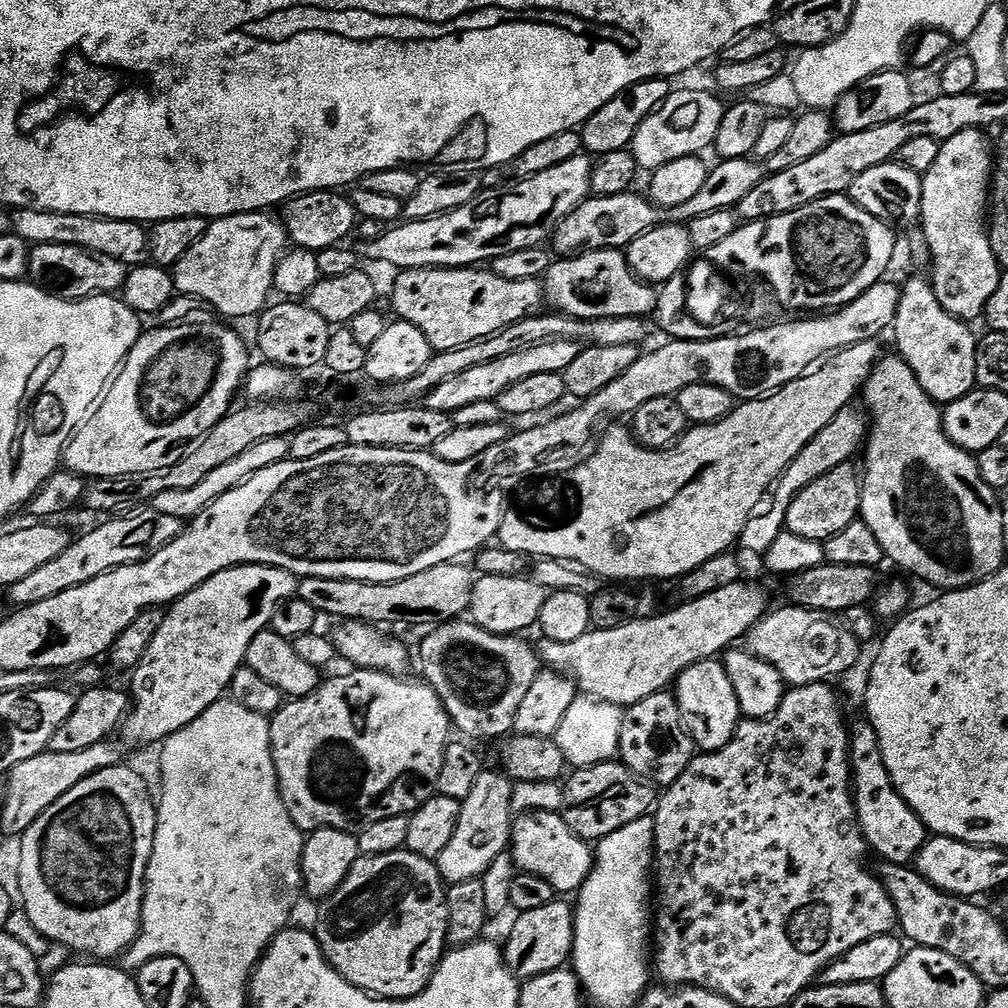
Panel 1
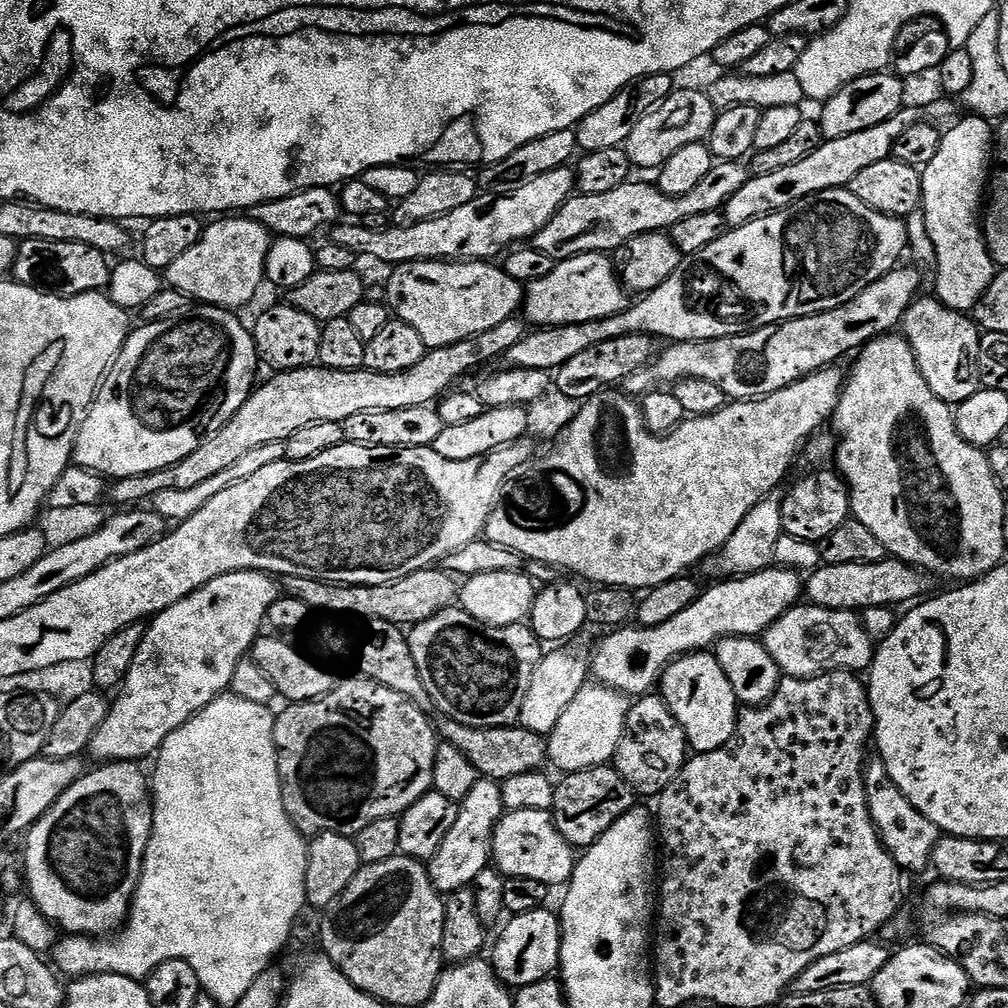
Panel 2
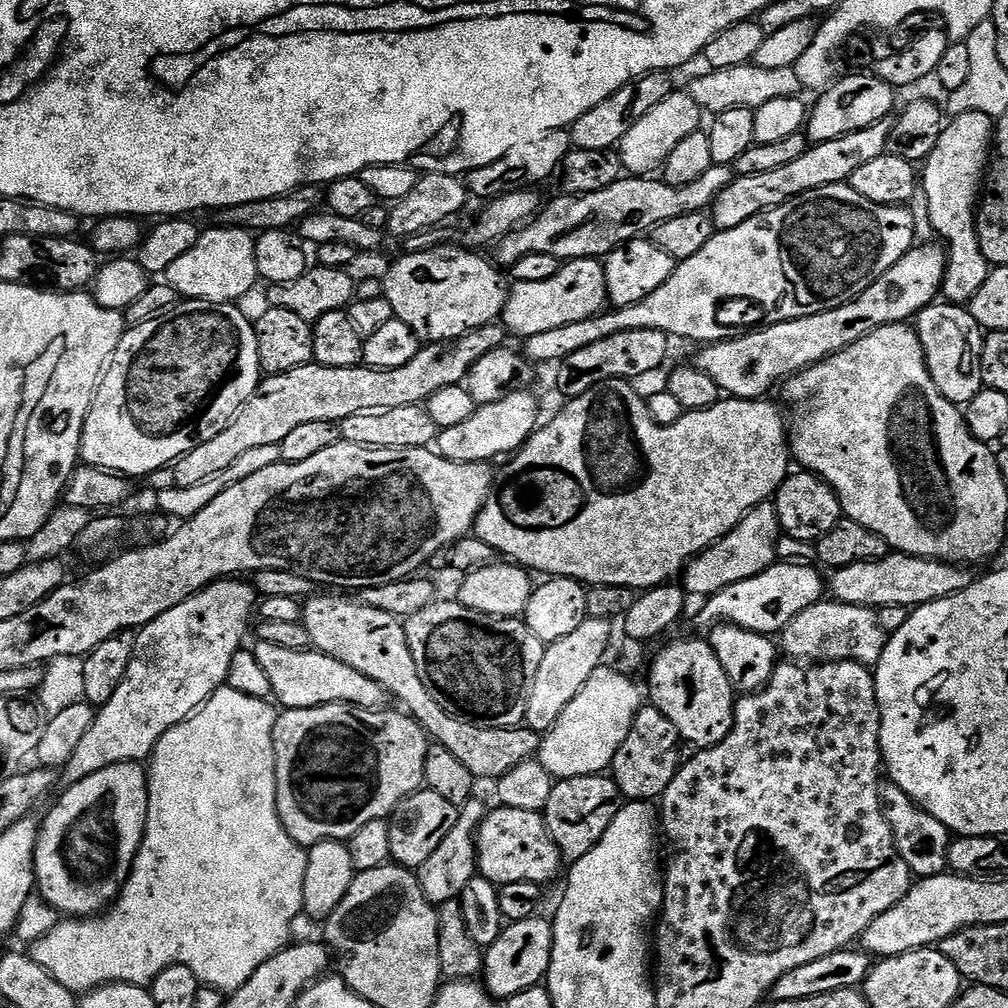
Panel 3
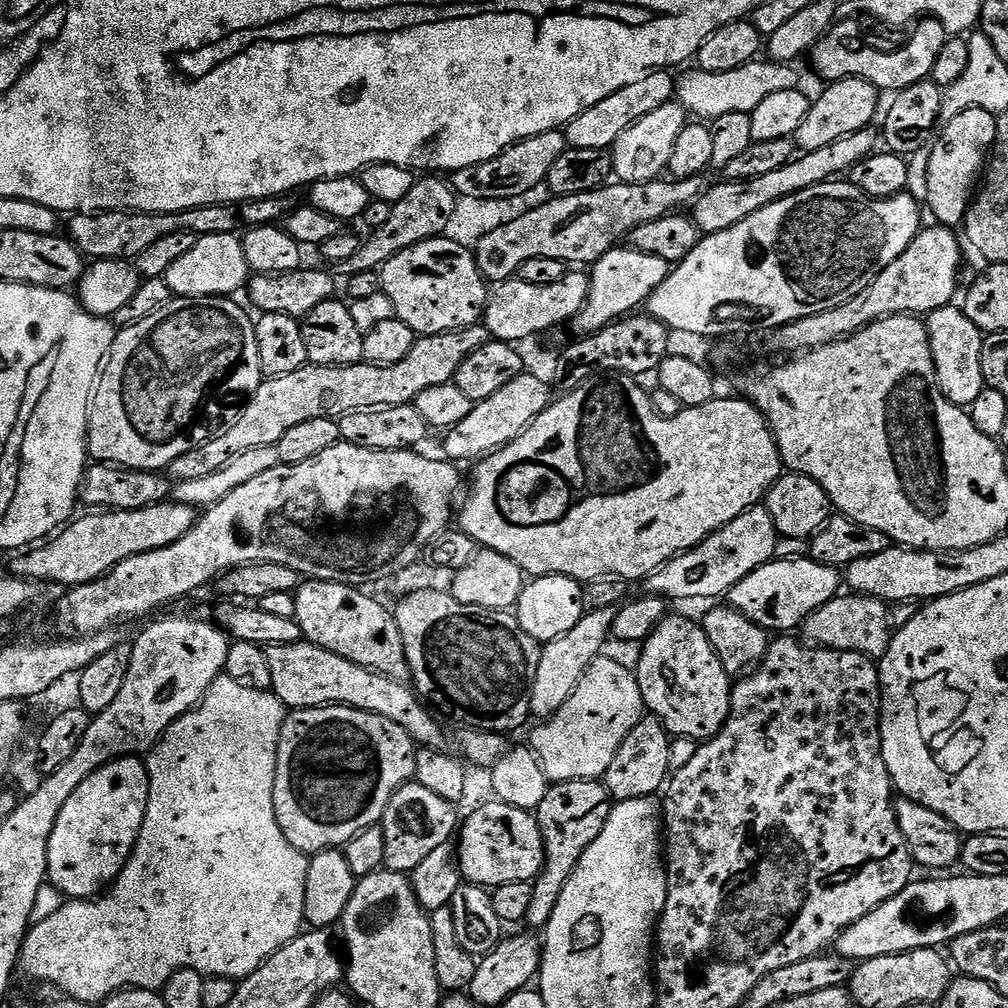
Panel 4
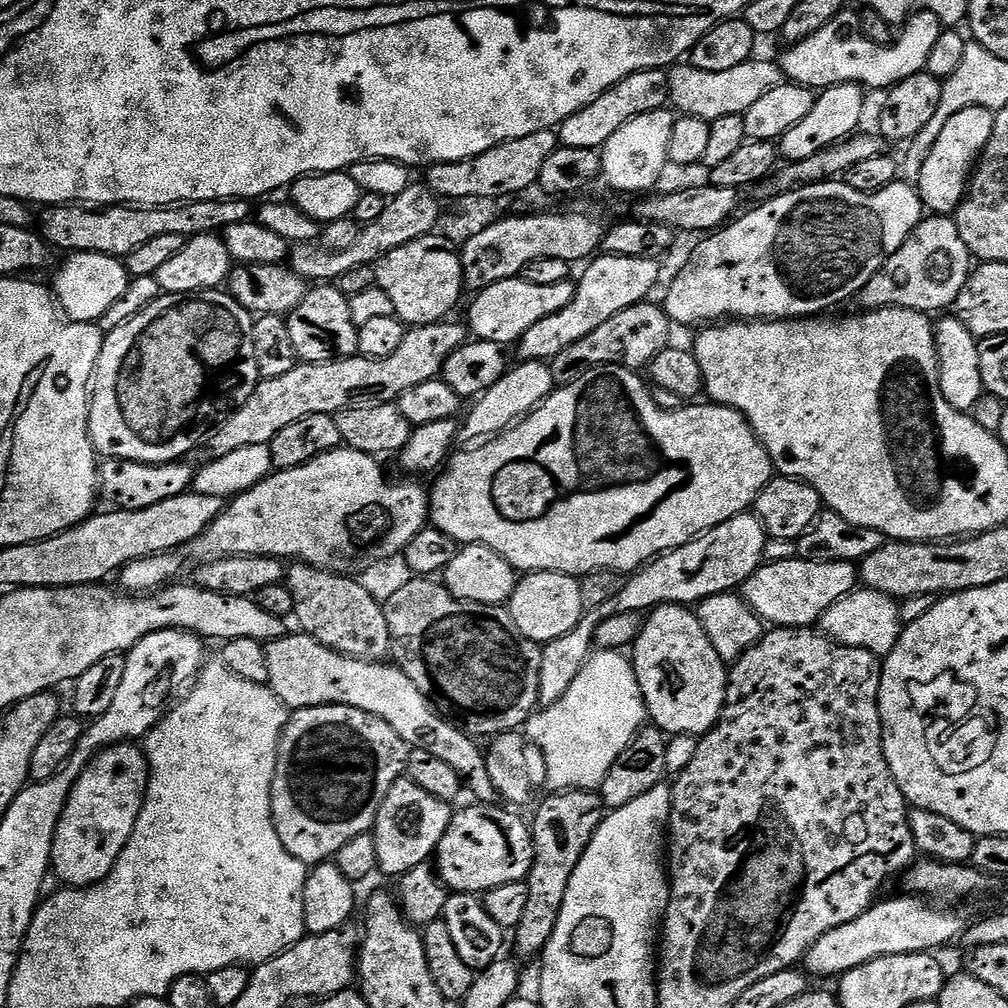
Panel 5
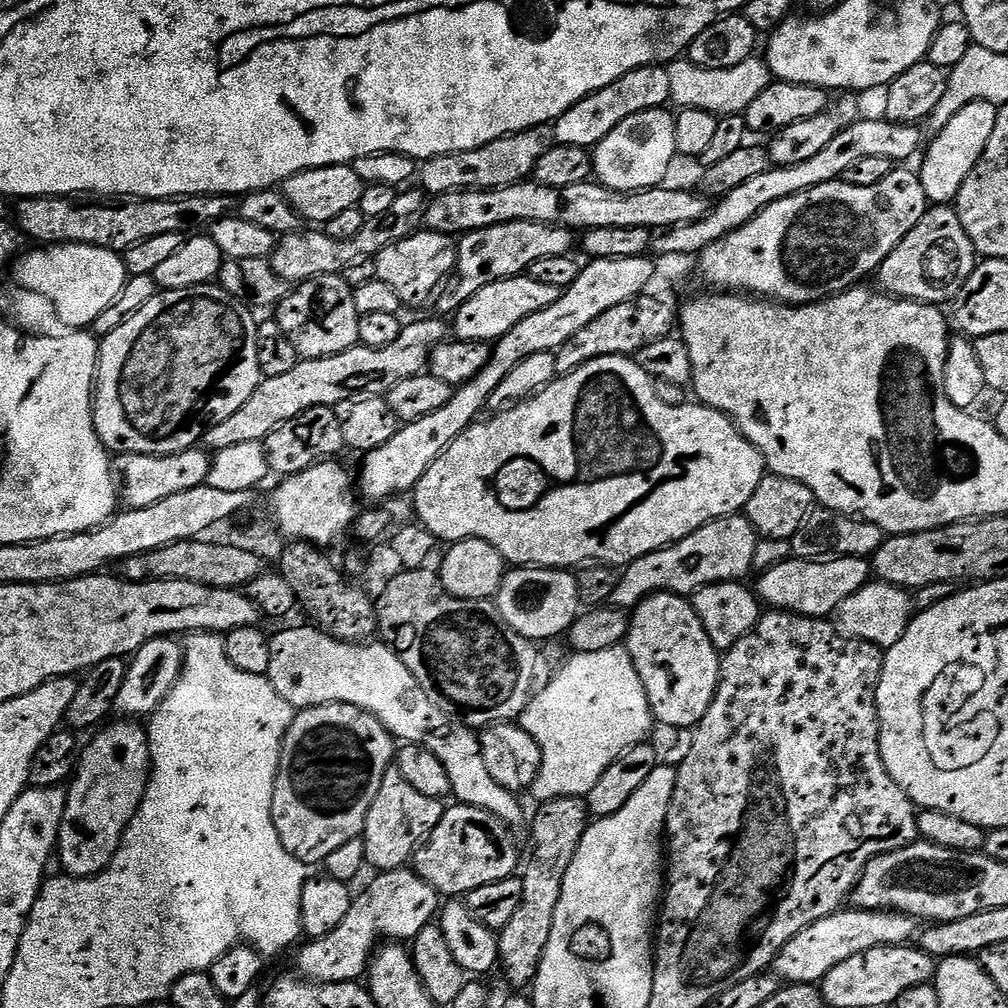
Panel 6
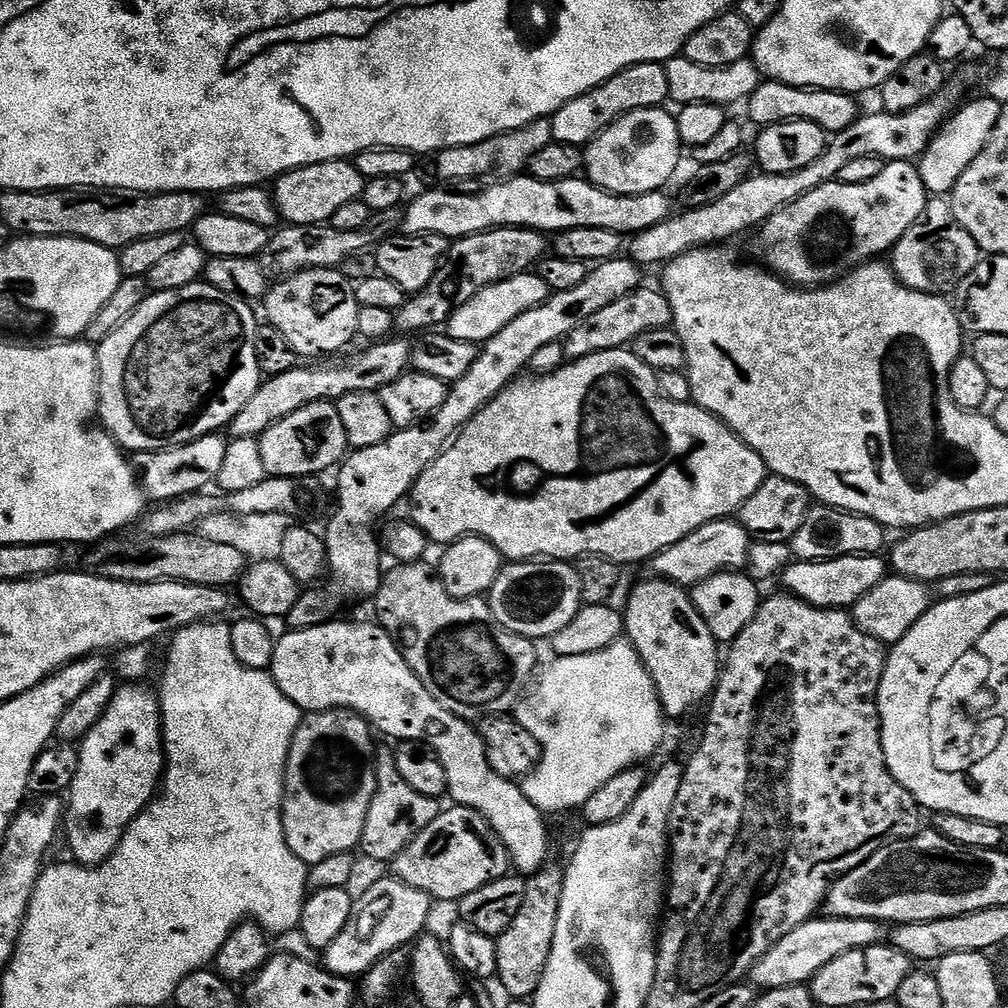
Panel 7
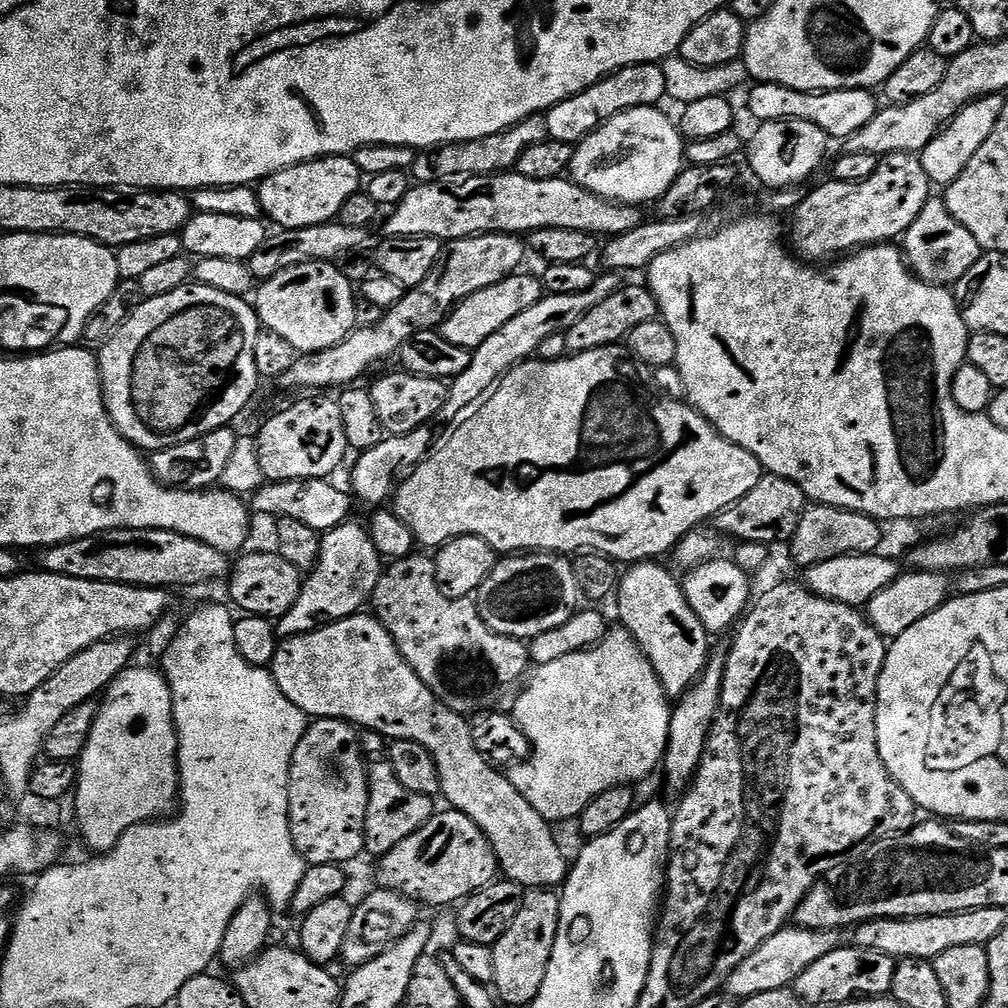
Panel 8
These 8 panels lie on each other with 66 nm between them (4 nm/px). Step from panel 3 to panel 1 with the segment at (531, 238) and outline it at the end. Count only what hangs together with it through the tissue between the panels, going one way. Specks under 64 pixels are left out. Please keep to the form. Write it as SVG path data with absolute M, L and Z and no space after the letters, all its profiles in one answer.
M752 158L743 160L720 160L719 163L709 171L706 178L706 186L690 198L690 202L682 202L682 206L673 208L660 208L652 203L647 195L638 194L639 191L623 192L613 196L592 196L582 201L570 213L550 237L550 248L557 257L567 258L569 256L581 256L584 252L597 252L603 248L614 248L617 250L627 249L634 238L646 234L650 230L659 228L661 224L687 225L688 221L698 218L702 214L714 214L714 210L735 209L737 204L762 182L766 175L763 163Z

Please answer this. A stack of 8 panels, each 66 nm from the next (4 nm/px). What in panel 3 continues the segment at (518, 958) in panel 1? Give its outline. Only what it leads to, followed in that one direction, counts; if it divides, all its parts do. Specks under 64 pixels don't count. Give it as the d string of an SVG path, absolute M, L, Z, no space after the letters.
M537 914L525 920L509 923L501 931L496 941L485 951L482 983L490 995L496 997L497 1001L506 1002L511 996L518 994L522 990L537 987L547 977L550 958L554 950L554 934L552 933L552 920L548 918L543 920L542 917L543 915Z

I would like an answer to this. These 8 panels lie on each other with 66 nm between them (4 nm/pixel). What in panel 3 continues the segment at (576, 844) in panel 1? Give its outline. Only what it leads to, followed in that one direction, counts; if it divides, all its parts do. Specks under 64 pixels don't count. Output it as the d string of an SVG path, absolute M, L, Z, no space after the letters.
M496 806L493 812L491 809L485 815L476 832L476 866L479 875L486 877L491 884L534 882L548 886L559 874L560 864L560 851L554 838L550 838L541 813Z

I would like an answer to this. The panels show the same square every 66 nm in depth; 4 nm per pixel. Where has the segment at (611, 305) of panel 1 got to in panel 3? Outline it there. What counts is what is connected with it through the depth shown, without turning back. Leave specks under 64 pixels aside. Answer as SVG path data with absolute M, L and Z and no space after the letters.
M599 259L569 260L561 263L558 274L554 278L546 278L546 282L522 282L511 285L508 301L504 307L502 323L509 333L521 338L534 334L543 334L545 330L555 330L557 326L570 326L570 322L582 322L591 316L599 316L608 304L608 287L603 263Z

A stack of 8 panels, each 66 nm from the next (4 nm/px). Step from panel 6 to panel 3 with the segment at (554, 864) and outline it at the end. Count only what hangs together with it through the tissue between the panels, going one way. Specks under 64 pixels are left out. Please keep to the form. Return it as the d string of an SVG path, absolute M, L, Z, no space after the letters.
M611 775L575 776L553 783L542 815L561 857L565 861L575 862L599 842L602 834L606 834L610 822L614 822L621 807L622 797Z

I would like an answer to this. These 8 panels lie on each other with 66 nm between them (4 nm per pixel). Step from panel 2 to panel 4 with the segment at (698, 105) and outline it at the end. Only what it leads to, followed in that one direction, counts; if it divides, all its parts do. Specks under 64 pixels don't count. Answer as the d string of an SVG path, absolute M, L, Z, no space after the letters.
M673 102L658 106L654 114L646 114L630 125L610 149L615 179L625 184L645 184L647 180L663 177L670 162L670 154L674 151L674 142L678 142L678 134L682 134L689 120L689 113L681 104Z

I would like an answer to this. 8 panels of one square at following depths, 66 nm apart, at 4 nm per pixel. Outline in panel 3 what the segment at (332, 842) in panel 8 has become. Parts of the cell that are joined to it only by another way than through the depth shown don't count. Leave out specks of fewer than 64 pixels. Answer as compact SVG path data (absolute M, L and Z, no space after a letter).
M323 704L317 708L289 708L277 715L276 725L272 731L274 758L276 759L276 809L286 834L290 834L290 838L294 838L294 842L298 842L301 846L311 846L323 840L346 842L361 826L366 826L366 822L387 820L407 796L419 792L425 787L424 771L430 743L428 733L407 711L384 711L380 708L359 708L356 704Z

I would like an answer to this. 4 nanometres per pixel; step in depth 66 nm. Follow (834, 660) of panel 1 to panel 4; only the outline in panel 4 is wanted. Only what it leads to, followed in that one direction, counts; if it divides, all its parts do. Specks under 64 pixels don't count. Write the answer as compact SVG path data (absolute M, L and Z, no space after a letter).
M841 594L826 602L805 618L803 639L817 648L833 648L839 652L860 652L864 656L882 658L888 653L894 630L888 621L889 605L873 596Z

